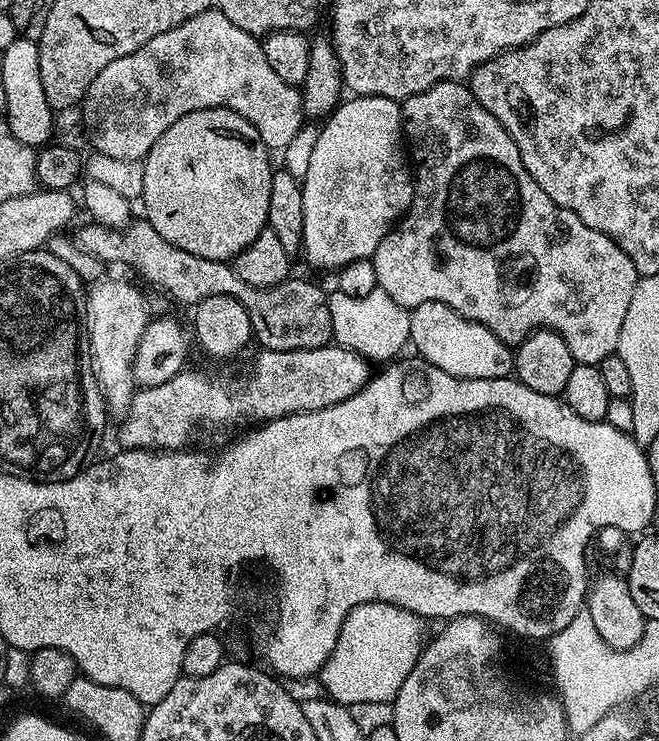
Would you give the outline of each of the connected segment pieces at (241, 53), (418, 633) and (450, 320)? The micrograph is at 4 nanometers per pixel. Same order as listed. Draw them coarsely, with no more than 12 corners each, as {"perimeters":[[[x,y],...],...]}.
{"perimeters":[[[215,6],[114,58],[82,101],[91,147],[143,161],[194,110],[269,150],[297,85]],[[354,606],[319,670],[337,704],[395,700],[429,621]],[[442,302],[410,311],[410,344],[446,374],[502,378],[514,352]]]}

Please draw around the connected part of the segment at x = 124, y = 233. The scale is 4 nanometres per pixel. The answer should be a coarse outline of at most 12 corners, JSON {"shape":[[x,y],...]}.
{"shape":[[147,218],[74,233],[172,300],[234,298],[264,350],[332,340],[329,293],[289,278],[255,288],[231,263],[178,250]]}

